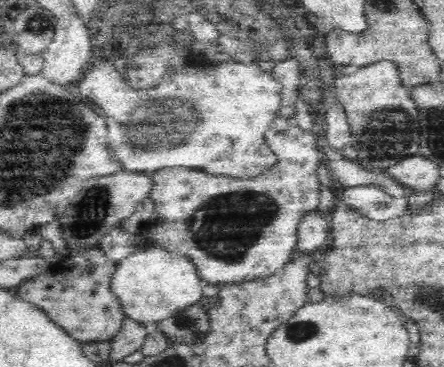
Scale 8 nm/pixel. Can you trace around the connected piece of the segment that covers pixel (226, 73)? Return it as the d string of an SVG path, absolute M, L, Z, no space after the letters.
M99 59L97 65L90 67L85 73L82 73L81 77L77 80L79 82L79 95L89 99L93 105L99 107L99 115L104 117L106 123L106 149L109 149L110 157L118 163L119 170L130 171L130 173L154 173L161 169L168 169L173 167L186 167L189 170L203 171L211 175L221 175L234 178L252 178L259 175L262 171L265 171L269 166L275 163L274 153L267 147L264 140L265 132L270 128L270 125L275 117L276 113L281 107L281 85L274 78L271 73L263 71L259 61L257 63L235 63L235 61L225 61L225 63L219 63L219 61L203 61L203 63L195 63L193 59L189 59L185 63L185 69L181 71L167 71L163 75L163 79L155 85L155 87L149 87L149 89L133 89L125 77L121 75L121 71L117 69L117 63L111 61L111 59Z

